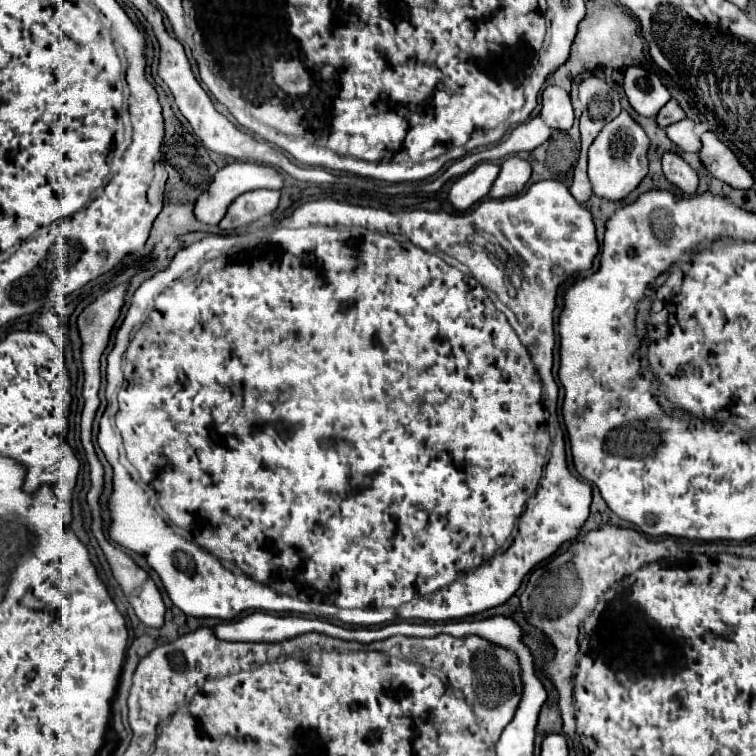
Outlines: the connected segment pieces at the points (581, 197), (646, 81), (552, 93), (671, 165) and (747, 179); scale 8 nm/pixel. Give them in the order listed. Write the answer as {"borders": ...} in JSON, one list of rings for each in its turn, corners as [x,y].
{"borders":[[[[582,152],[580,158],[578,158],[578,164],[576,164],[576,170],[574,170],[574,182],[570,186],[570,192],[572,196],[584,204],[590,196],[592,196],[592,184],[588,180],[588,174],[586,174],[586,154]]],[[[630,66],[624,74],[622,88],[632,108],[642,116],[656,116],[660,108],[670,100],[670,92],[662,84],[660,76],[646,68]]],[[[548,86],[542,94],[542,120],[550,128],[570,130],[574,120],[574,110],[570,104],[570,94],[560,86]]],[[[664,152],[662,156],[662,168],[666,178],[678,186],[680,190],[684,190],[686,194],[694,194],[698,188],[698,176],[696,172],[690,168],[688,162],[684,162],[684,158],[678,152]]],[[[714,132],[702,134],[702,150],[700,150],[702,164],[710,170],[712,176],[718,180],[734,186],[734,188],[752,188],[754,176],[740,164],[738,156],[726,146]]]]}

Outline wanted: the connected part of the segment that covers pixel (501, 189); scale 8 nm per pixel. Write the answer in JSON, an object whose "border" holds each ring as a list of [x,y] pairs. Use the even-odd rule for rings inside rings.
{"border":[[[512,156],[512,158],[504,160],[500,176],[490,190],[490,196],[508,198],[508,196],[520,194],[524,190],[526,182],[530,180],[530,174],[532,174],[532,166],[528,160],[524,160],[520,156]]]}

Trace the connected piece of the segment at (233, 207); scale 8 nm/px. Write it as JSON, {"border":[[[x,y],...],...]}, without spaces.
{"border":[[[278,190],[246,192],[230,204],[226,216],[222,218],[222,222],[218,226],[222,230],[246,226],[250,222],[260,220],[262,216],[272,214],[278,208],[278,204],[280,204],[280,192]]]}

